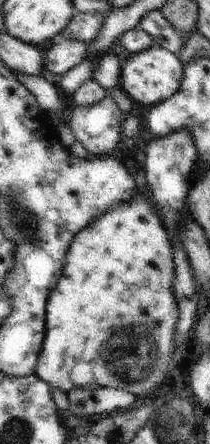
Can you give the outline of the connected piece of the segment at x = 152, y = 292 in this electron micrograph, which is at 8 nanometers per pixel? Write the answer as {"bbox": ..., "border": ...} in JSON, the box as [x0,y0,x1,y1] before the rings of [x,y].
{"bbox":[35,192,180,396],"border":[[[138,192],[131,201],[121,202],[116,208],[105,212],[98,220],[89,224],[81,230],[71,242],[70,248],[66,253],[66,266],[64,266],[64,276],[57,282],[58,286],[51,290],[46,305],[45,316],[45,333],[44,342],[42,343],[41,353],[38,357],[35,373],[48,383],[52,389],[60,389],[69,393],[73,388],[78,387],[76,382],[70,380],[70,372],[74,366],[78,364],[90,364],[90,372],[94,376],[92,382],[84,382],[81,386],[87,389],[97,389],[112,386],[123,388],[126,392],[131,392],[136,396],[153,395],[158,391],[160,384],[166,380],[170,368],[172,368],[172,354],[176,350],[175,340],[177,331],[177,322],[180,316],[180,309],[177,298],[174,296],[173,284],[176,278],[176,265],[173,257],[173,244],[170,240],[170,234],[165,224],[160,220],[160,216],[156,214],[154,208],[146,202],[144,197]]]}

